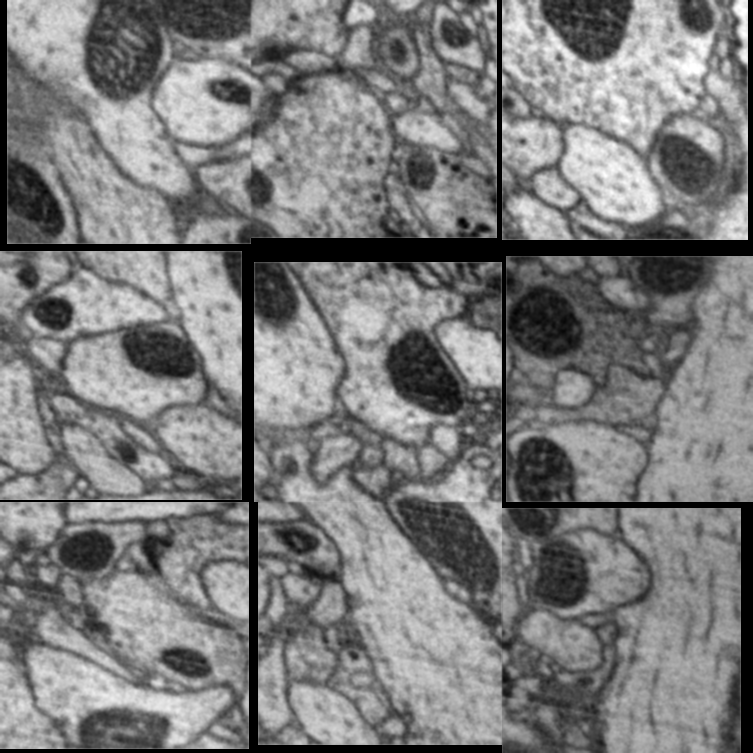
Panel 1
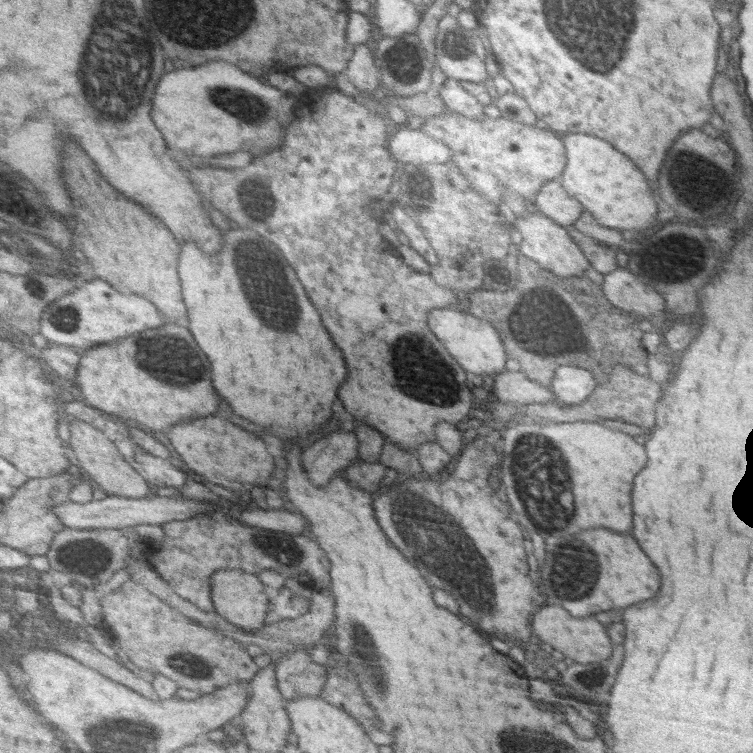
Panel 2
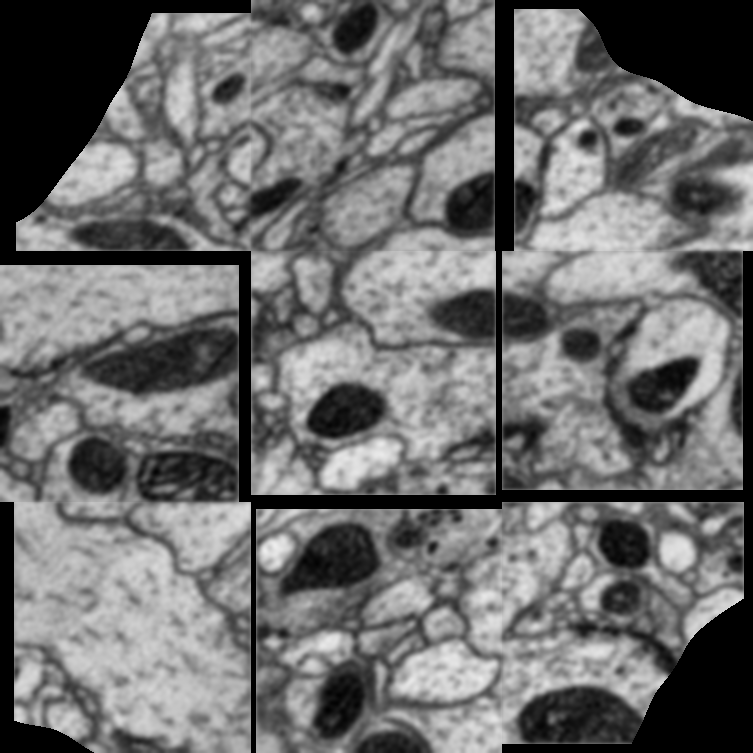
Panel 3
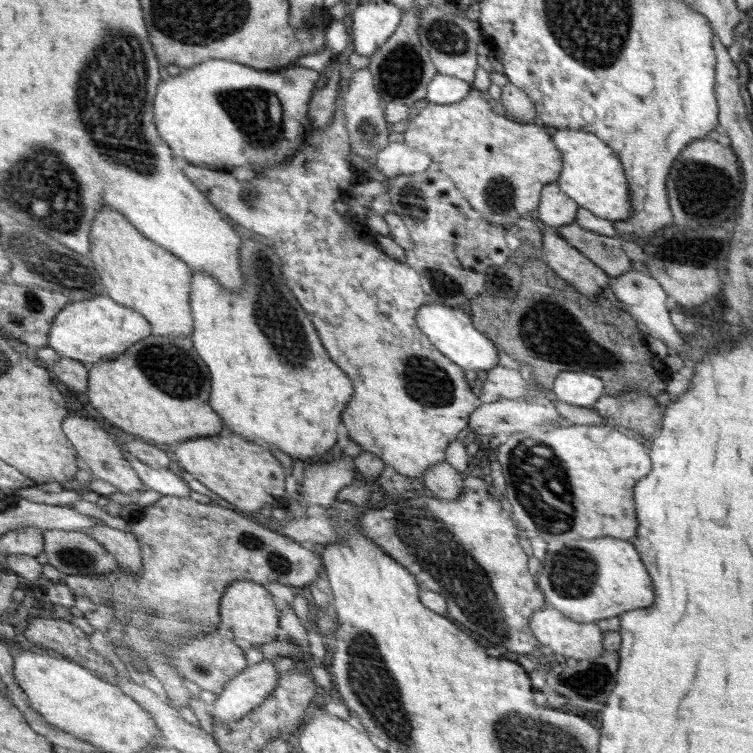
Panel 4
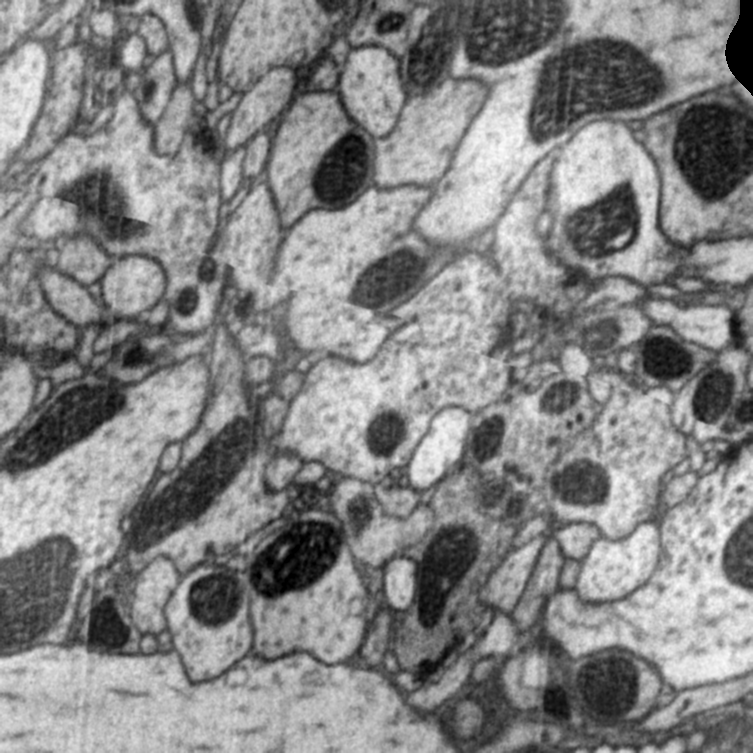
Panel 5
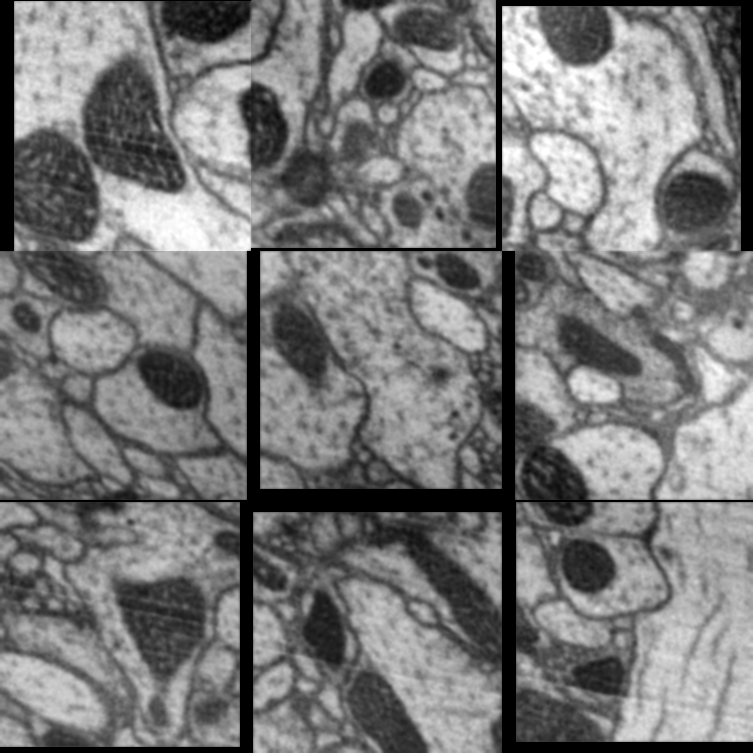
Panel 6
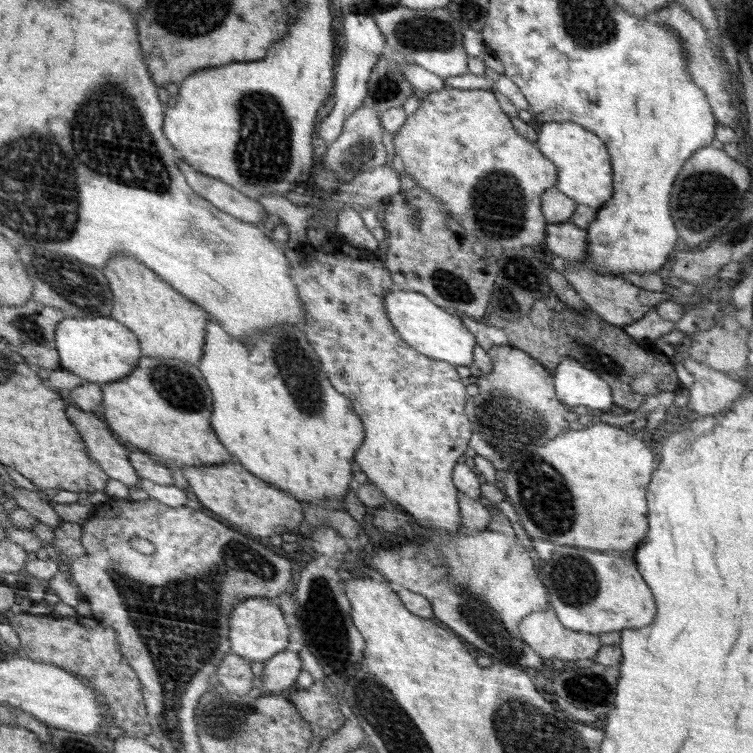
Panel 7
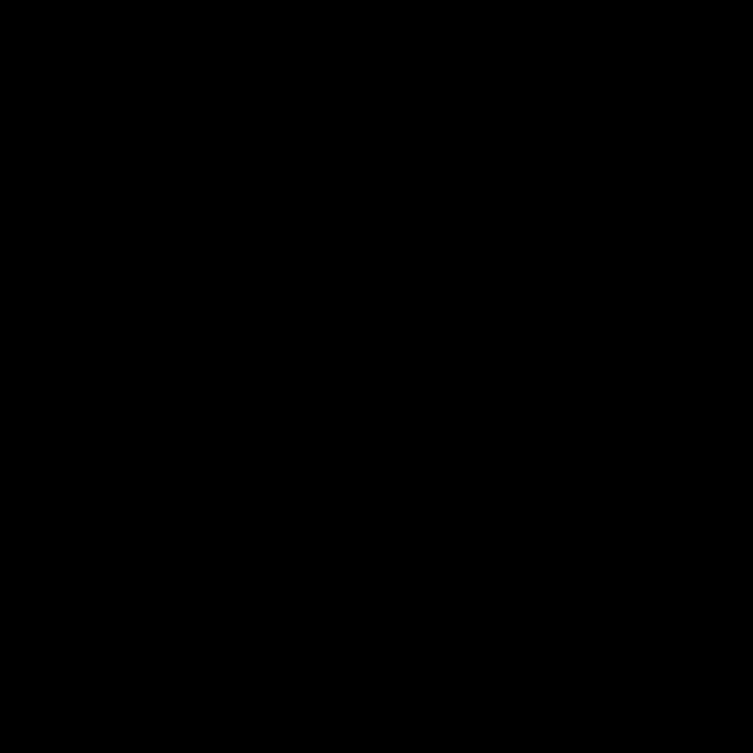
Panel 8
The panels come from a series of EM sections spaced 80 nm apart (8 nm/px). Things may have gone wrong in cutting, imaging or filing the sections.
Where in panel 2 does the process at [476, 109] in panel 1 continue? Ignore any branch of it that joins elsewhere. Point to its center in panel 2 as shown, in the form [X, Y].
[452, 94]

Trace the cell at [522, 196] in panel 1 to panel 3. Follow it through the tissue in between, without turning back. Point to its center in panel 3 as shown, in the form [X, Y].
[413, 596]

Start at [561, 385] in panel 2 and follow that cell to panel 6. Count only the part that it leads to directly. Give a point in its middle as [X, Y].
[589, 386]

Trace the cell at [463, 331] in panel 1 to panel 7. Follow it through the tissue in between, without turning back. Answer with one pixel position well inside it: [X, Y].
[431, 331]

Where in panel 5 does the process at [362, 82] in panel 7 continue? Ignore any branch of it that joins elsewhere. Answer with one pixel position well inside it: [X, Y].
[712, 326]

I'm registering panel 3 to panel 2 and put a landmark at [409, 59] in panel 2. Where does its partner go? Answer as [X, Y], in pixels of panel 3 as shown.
[627, 552]

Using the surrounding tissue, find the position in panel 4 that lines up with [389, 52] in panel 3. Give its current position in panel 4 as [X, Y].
[85, 518]

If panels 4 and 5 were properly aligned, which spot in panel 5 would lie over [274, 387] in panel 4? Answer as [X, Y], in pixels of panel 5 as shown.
[342, 272]

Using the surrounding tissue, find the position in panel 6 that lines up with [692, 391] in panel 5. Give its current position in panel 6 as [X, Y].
[426, 49]

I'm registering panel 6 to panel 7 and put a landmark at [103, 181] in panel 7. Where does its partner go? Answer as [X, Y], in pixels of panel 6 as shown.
[116, 181]

